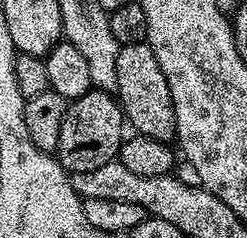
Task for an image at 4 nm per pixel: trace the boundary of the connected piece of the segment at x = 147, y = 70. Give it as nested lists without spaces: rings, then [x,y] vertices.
[[[148,41],[121,47],[119,60],[115,60],[115,76],[115,97],[121,103],[128,125],[143,136],[172,143],[177,137],[175,104],[171,100],[171,88],[167,88],[167,76],[163,76],[163,68],[159,68],[159,60],[155,60],[155,52],[151,52]]]

